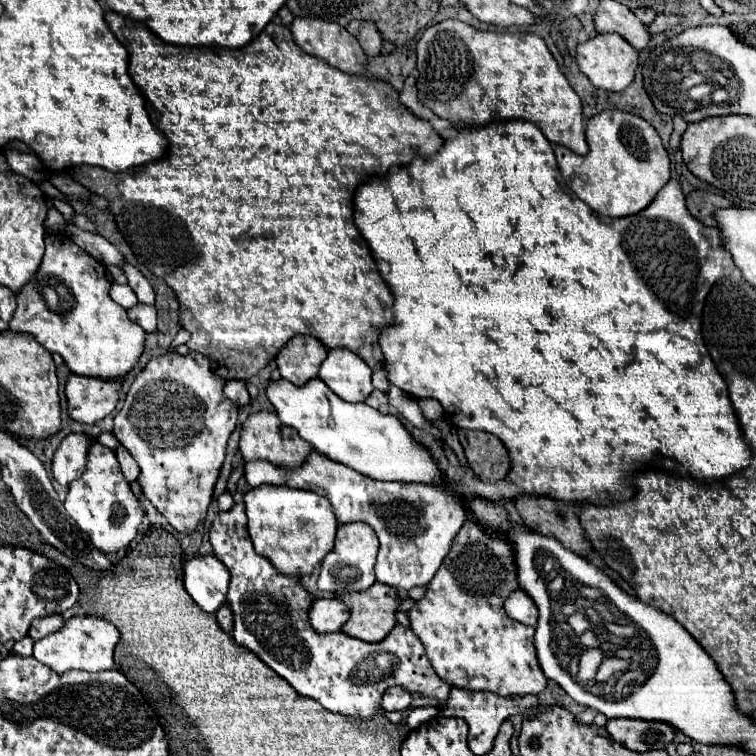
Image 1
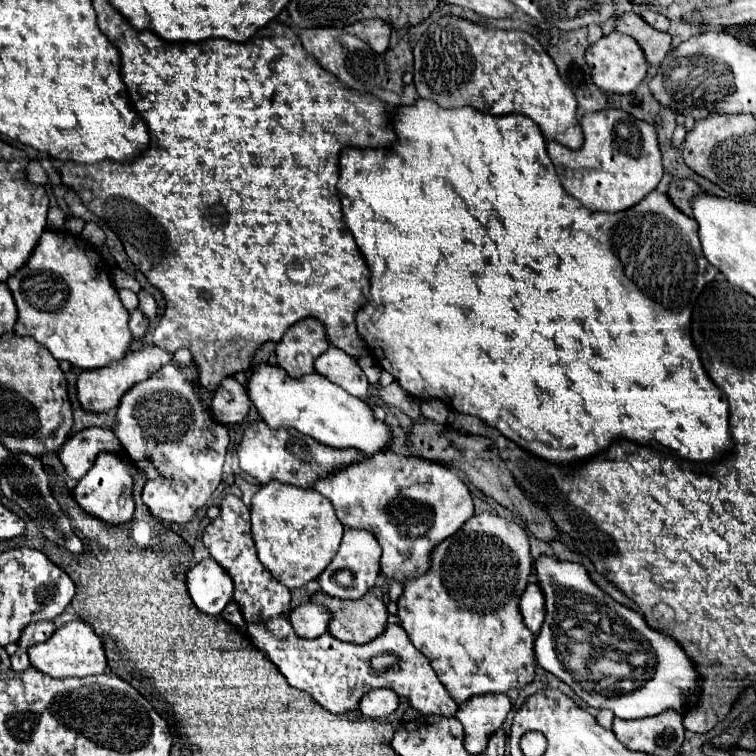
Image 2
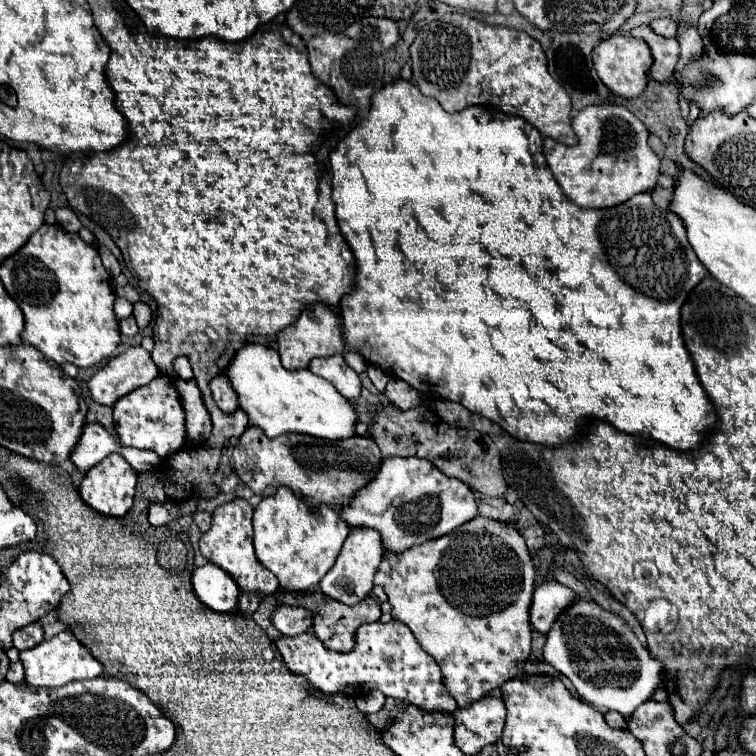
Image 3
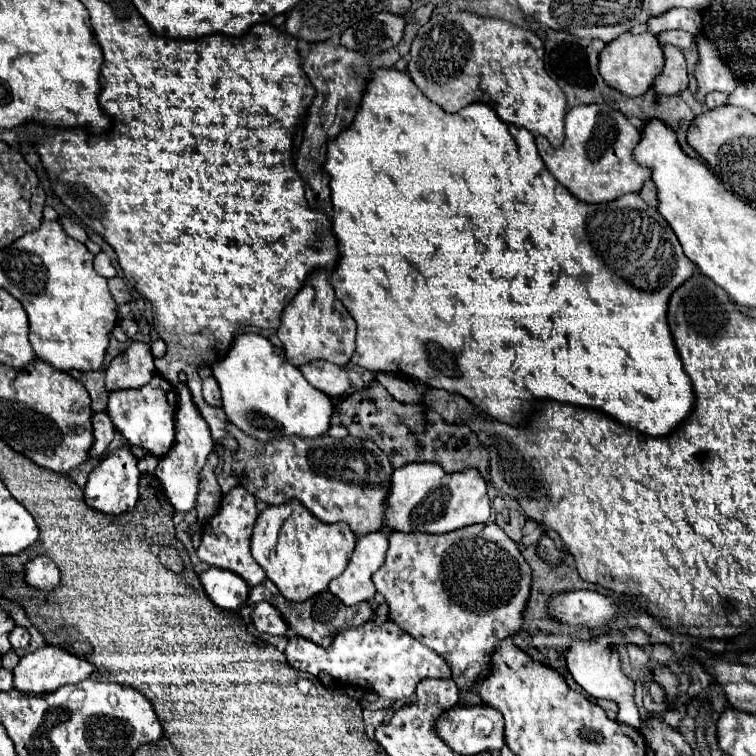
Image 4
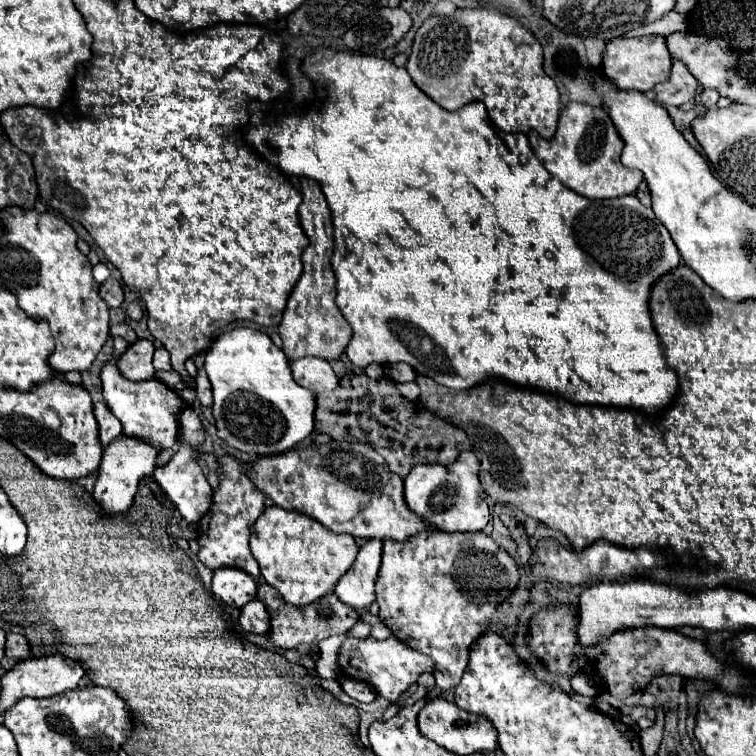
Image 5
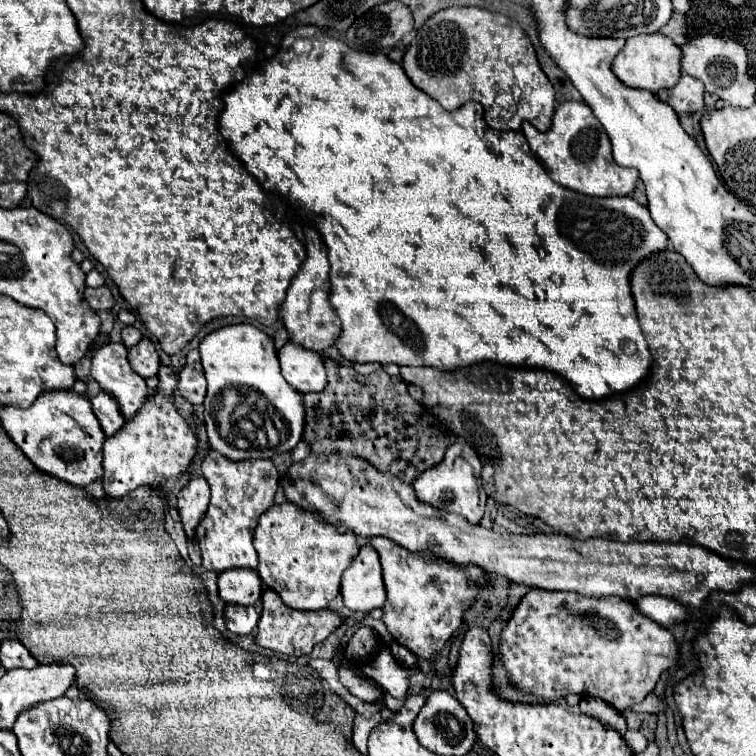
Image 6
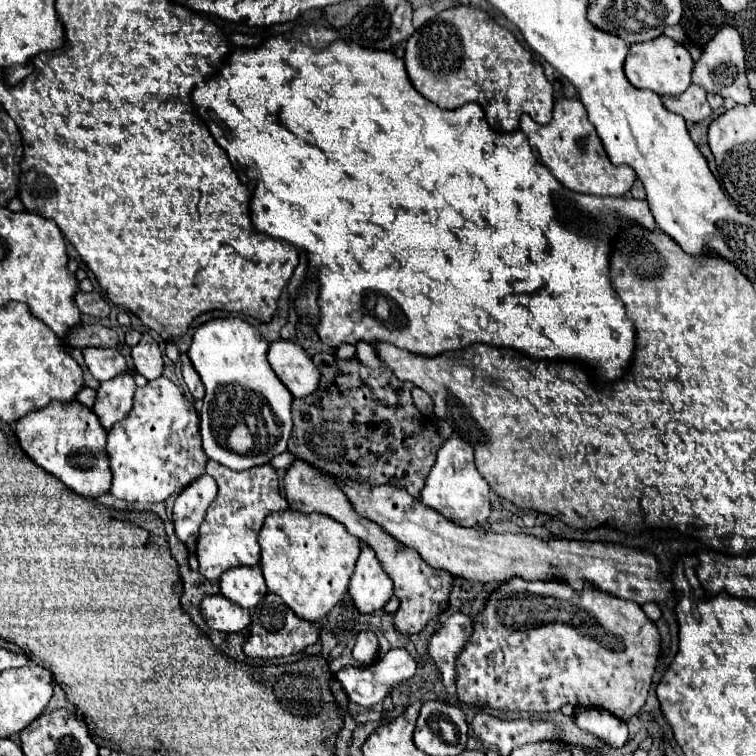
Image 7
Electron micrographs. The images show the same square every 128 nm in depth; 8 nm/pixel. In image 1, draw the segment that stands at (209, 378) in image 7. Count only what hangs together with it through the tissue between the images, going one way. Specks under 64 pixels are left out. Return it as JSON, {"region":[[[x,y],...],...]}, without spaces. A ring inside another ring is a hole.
{"region":[[[314,378],[304,386],[292,386],[286,380],[270,380],[266,386],[266,398],[274,406],[282,424],[296,428],[300,438],[310,442],[312,448],[356,472],[378,480],[424,484],[440,484],[440,480],[442,484],[448,482],[430,452],[404,430],[396,416],[382,414],[364,402],[350,404],[340,400],[320,378]]]}

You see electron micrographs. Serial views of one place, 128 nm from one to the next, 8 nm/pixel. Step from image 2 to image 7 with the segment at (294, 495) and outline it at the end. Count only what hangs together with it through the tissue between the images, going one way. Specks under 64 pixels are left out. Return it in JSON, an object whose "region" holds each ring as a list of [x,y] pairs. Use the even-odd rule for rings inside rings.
{"region":[[[274,512],[264,520],[264,526],[258,536],[258,544],[262,548],[262,560],[260,568],[266,578],[266,586],[272,594],[278,594],[286,606],[302,620],[308,622],[320,622],[346,594],[348,580],[352,578],[354,564],[360,554],[360,540],[348,530],[324,514],[302,514],[302,512]]]}

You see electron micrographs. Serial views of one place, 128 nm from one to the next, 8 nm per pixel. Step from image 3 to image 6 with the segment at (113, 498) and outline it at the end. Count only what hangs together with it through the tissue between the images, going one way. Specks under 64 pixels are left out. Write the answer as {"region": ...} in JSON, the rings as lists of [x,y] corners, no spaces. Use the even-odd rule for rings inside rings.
{"region":[[[162,366],[158,372],[156,396],[144,402],[144,408],[126,426],[104,442],[104,490],[112,498],[122,498],[128,492],[150,486],[156,488],[162,482],[186,472],[196,456],[196,436],[188,422],[174,406],[176,378],[172,368]]]}

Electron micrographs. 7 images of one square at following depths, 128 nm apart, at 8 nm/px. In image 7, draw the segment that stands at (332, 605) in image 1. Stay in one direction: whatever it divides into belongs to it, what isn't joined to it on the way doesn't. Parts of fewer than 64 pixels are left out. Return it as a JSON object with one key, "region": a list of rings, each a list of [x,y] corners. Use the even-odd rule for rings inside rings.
{"region":[[[220,594],[202,598],[198,610],[204,622],[220,632],[242,632],[250,624],[250,612],[228,602],[228,598]]]}

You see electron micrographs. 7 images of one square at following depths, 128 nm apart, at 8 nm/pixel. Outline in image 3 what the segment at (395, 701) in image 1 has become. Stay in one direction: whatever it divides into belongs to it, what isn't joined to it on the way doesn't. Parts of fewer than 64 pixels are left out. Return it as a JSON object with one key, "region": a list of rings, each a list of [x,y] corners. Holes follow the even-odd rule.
{"region":[[[368,692],[368,694],[364,694],[364,696],[360,696],[358,700],[356,700],[356,706],[364,712],[364,714],[372,714],[372,712],[378,712],[382,706],[384,706],[384,700],[386,700],[386,696],[382,694],[382,692]]]}

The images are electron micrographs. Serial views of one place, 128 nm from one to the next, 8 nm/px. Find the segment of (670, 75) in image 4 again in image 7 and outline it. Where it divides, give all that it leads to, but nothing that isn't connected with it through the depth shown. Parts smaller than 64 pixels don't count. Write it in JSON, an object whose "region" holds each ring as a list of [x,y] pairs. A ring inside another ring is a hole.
{"region":[[[690,84],[688,90],[680,96],[664,96],[662,100],[670,112],[680,114],[690,124],[702,122],[712,114],[712,108],[708,106],[708,100],[706,100],[706,90],[696,84]]]}

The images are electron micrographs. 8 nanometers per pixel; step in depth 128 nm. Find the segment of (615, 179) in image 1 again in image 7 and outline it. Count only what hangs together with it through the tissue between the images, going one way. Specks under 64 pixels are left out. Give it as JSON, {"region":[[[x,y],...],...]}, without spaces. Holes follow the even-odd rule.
{"region":[[[578,98],[556,100],[554,118],[546,126],[536,124],[528,114],[524,114],[520,118],[520,130],[528,136],[528,142],[536,150],[540,162],[572,192],[594,196],[624,196],[636,180],[636,172],[628,164],[616,166],[608,160],[600,138],[596,136],[594,126],[588,122],[586,110]]]}

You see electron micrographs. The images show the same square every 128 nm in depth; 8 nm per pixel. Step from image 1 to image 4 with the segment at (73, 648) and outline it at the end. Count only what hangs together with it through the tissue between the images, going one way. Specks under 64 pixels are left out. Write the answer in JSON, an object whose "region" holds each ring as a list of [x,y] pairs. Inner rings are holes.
{"region":[[[42,646],[20,658],[18,666],[14,668],[14,688],[24,694],[40,696],[40,694],[54,692],[56,688],[60,688],[64,684],[76,684],[76,682],[88,678],[92,672],[94,672],[94,666],[90,662],[80,660],[56,646]]]}

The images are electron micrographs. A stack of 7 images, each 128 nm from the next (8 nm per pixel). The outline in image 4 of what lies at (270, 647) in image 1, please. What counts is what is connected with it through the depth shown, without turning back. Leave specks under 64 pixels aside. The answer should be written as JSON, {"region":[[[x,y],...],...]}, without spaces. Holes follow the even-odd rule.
{"region":[[[240,484],[234,486],[228,494],[222,496],[218,512],[206,522],[204,532],[202,532],[202,542],[196,550],[198,558],[202,562],[206,562],[208,566],[236,572],[250,586],[260,584],[266,578],[266,574],[250,554],[250,536],[252,536],[252,526],[256,522],[256,516],[258,516],[256,498],[248,490],[244,490],[244,486],[240,486]],[[390,620],[382,626],[368,622],[360,628],[344,630],[340,636],[336,636],[336,640],[332,640],[328,648],[312,644],[300,636],[290,636],[286,660],[296,670],[308,672],[312,676],[326,672],[346,686],[376,692],[378,696],[390,700],[408,698],[422,678],[450,678],[450,668],[442,656],[416,642]]]}

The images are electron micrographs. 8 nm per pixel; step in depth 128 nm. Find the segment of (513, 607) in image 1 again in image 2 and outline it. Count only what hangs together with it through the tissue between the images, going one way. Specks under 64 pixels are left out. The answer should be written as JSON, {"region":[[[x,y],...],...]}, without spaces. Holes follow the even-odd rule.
{"region":[[[530,582],[526,592],[522,594],[520,612],[524,616],[524,624],[534,634],[538,634],[542,628],[542,622],[546,618],[546,600],[544,600],[544,592],[542,592],[538,582]]]}

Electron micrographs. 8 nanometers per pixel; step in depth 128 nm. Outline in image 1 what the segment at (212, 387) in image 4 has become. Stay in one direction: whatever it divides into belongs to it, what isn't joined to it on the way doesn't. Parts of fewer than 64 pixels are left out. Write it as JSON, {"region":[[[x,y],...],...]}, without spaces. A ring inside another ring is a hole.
{"region":[[[226,380],[224,396],[228,400],[232,400],[232,404],[236,404],[236,408],[244,408],[250,404],[250,394],[242,380]]]}

